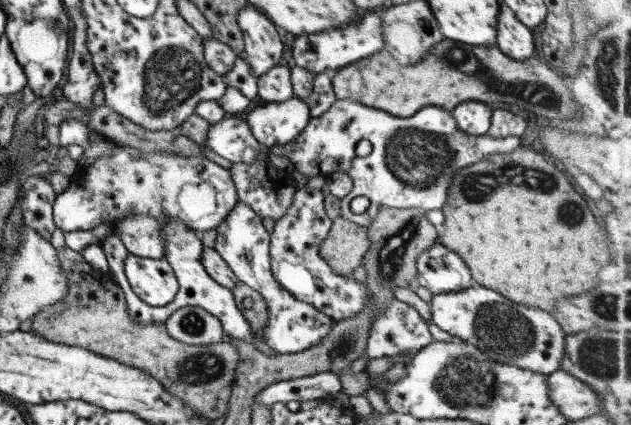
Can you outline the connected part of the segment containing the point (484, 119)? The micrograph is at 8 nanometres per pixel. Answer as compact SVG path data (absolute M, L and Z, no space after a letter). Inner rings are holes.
M463 101L452 108L452 117L459 130L473 136L484 135L490 127L492 108L479 101Z

